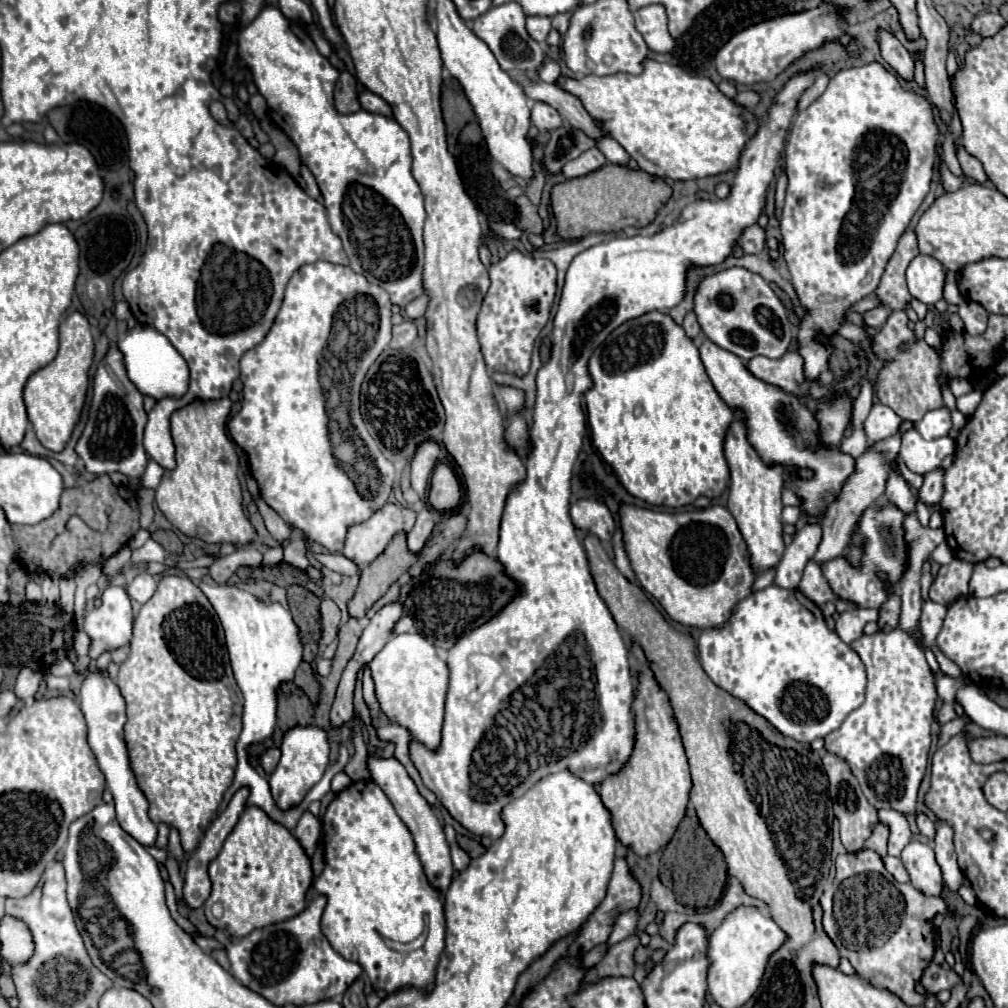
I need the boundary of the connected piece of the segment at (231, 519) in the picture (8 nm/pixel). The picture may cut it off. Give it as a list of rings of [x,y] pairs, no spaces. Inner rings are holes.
[[[195,398],[173,412],[171,434],[177,448],[177,468],[165,470],[163,480],[155,490],[155,500],[163,516],[183,534],[197,536],[209,544],[249,544],[255,536],[255,530],[241,506],[241,484],[237,478],[239,458],[235,444],[225,430],[229,412],[229,398]]]

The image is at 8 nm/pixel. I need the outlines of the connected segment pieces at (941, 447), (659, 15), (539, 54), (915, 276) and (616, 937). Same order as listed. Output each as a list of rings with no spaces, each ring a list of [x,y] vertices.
[[[907,430],[901,442],[901,458],[915,474],[927,474],[941,466],[943,458],[955,453],[955,441],[948,435],[935,440],[925,440],[917,430]]]
[[[645,6],[633,12],[635,16],[635,28],[645,38],[649,50],[667,54],[675,50],[675,40],[667,30],[667,14],[663,6]]]
[[[507,2],[507,4],[501,4],[501,6],[489,8],[483,16],[473,20],[473,32],[489,46],[489,50],[493,52],[493,56],[497,58],[499,66],[505,72],[521,70],[521,72],[527,72],[527,74],[535,74],[535,72],[541,70],[543,60],[545,60],[545,52],[543,52],[541,44],[535,42],[527,34],[525,14],[523,14],[521,6],[517,6],[515,2]]]
[[[915,256],[907,268],[907,286],[913,298],[919,302],[933,306],[943,298],[947,270],[933,256]]]
[[[629,910],[629,914],[623,914],[621,918],[617,918],[617,926],[613,928],[613,932],[607,940],[607,946],[613,946],[613,944],[629,938],[637,926],[637,918],[639,918],[637,910]]]

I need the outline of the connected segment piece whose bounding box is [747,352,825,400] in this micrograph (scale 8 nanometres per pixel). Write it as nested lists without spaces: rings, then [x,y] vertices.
[[[785,352],[781,358],[757,356],[757,358],[747,360],[747,370],[755,378],[759,378],[767,384],[773,384],[773,386],[777,386],[785,392],[797,394],[801,398],[811,398],[811,400],[823,398],[825,388],[819,382],[815,382],[815,384],[805,382],[801,366],[803,366],[803,362],[797,352]]]

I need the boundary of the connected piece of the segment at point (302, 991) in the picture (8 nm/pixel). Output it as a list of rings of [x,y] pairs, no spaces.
[[[317,894],[295,918],[271,924],[269,928],[259,928],[235,944],[221,936],[221,942],[227,946],[233,976],[275,1006],[301,1006],[319,1002],[321,998],[343,996],[343,992],[361,976],[363,968],[357,962],[341,958],[341,954],[329,946],[325,934],[321,932],[325,902],[327,898]]]

